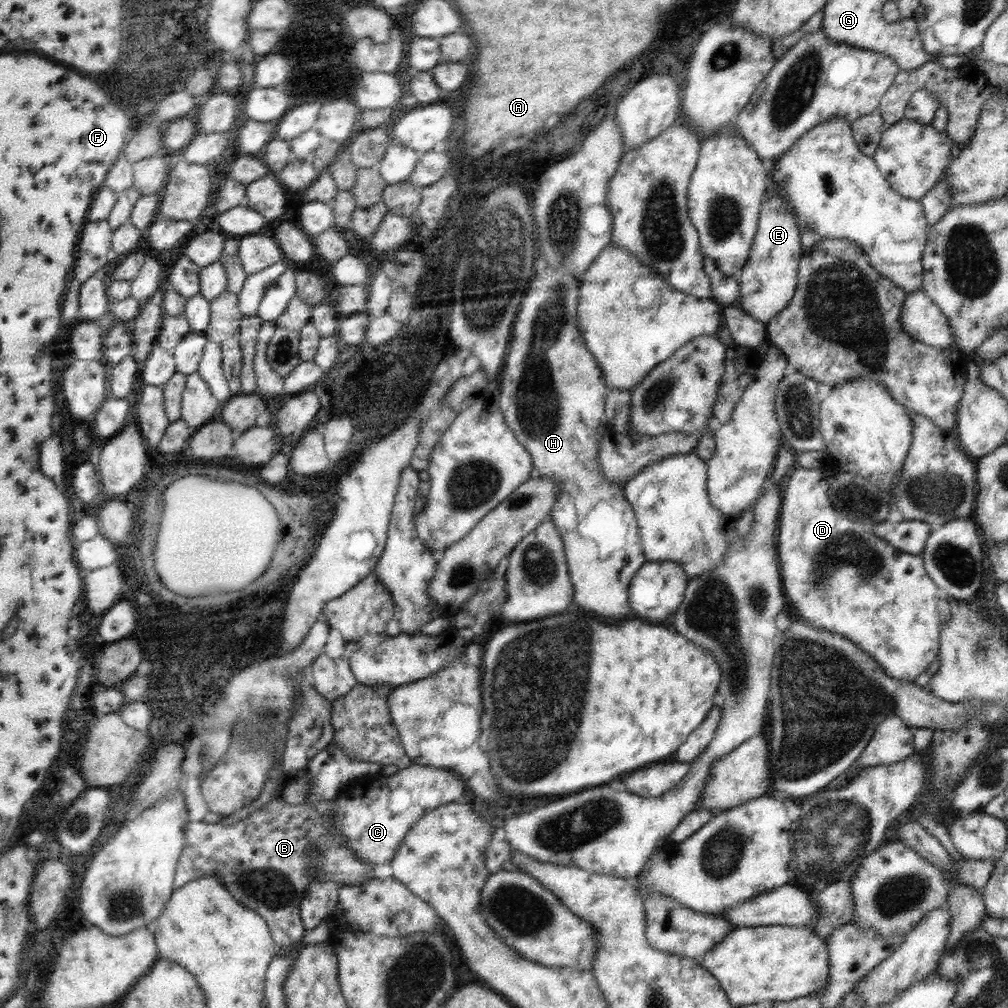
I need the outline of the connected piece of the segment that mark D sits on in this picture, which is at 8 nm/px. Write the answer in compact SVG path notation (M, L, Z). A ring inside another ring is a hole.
M828 463L820 469L804 469L795 465L781 494L782 506L775 545L789 610L808 625L841 634L855 642L888 676L914 683L920 674L927 672L939 653L941 626L937 604L941 593L928 577L923 560L918 555L907 554L890 546L862 522L852 521L831 505L827 478L833 470Z

